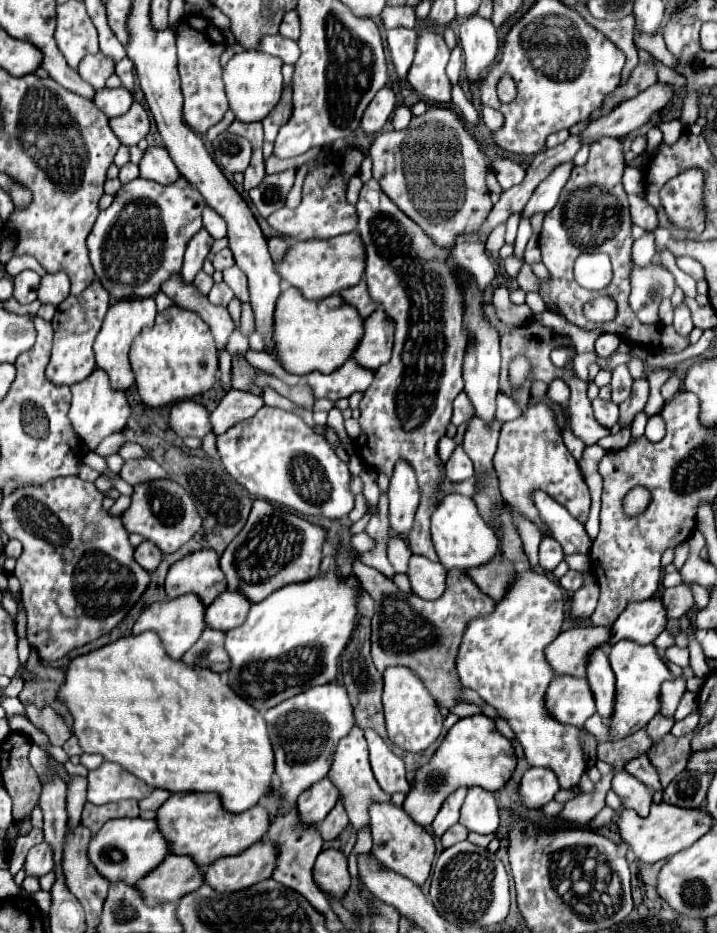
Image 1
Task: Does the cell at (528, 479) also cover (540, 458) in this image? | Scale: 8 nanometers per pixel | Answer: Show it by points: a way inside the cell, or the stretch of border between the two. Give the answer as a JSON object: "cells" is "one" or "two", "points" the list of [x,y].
{"cells":"one","points":[[536,469]]}

